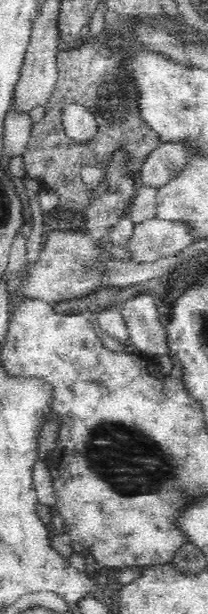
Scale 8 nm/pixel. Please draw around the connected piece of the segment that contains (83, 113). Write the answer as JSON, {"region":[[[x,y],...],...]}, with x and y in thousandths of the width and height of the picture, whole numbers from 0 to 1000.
{"region":[[[332,169],[303,176],[298,200],[322,221],[365,230],[428,228],[466,215],[452,189],[380,169]]]}

